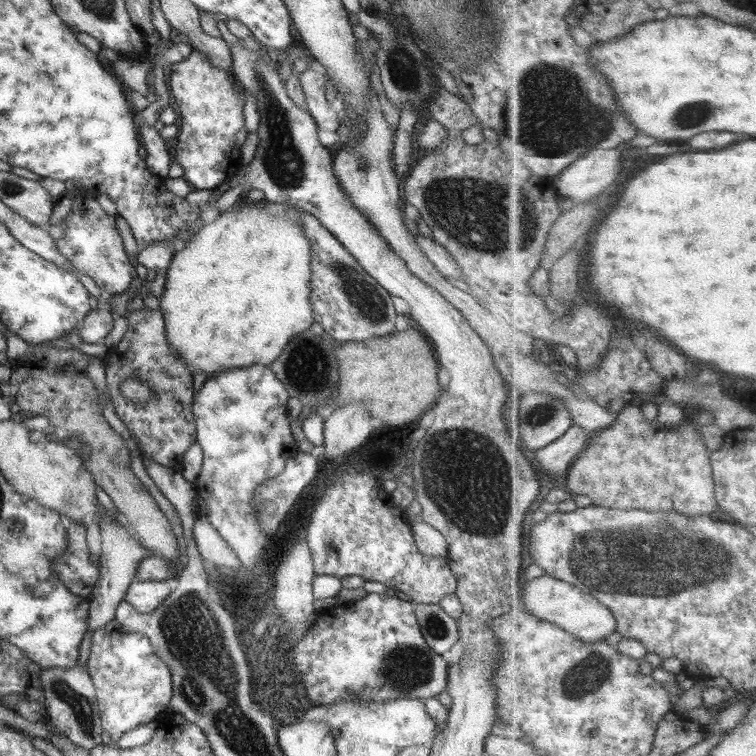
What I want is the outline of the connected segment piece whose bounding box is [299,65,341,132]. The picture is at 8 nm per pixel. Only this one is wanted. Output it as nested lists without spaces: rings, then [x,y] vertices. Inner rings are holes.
[[[313,65],[299,75],[306,99],[306,109],[316,121],[317,126],[330,132],[340,130],[341,119],[338,118],[338,113],[332,110],[330,102],[326,99],[328,78],[326,78],[325,72]]]

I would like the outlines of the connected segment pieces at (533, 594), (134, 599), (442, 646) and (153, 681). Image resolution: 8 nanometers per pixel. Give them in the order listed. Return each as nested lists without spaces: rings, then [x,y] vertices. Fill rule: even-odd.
[[[531,572],[525,582],[523,596],[527,612],[554,622],[587,643],[605,641],[610,634],[618,632],[618,617],[614,611],[596,596],[588,594],[574,583],[543,572]]]
[[[132,581],[129,584],[124,600],[130,603],[139,613],[148,613],[158,608],[162,601],[172,592],[164,581]]]
[[[418,603],[415,609],[415,615],[427,645],[438,655],[448,652],[452,648],[452,645],[459,639],[457,620],[446,614],[439,604]]]
[[[106,628],[93,632],[90,655],[87,661],[88,675],[97,693],[97,706],[103,729],[112,741],[118,741],[124,733],[156,721],[173,696],[170,668],[156,653],[147,636],[128,629]]]

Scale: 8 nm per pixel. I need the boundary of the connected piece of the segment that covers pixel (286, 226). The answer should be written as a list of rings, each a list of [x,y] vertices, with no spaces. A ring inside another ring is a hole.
[[[266,202],[239,203],[220,213],[210,224],[199,226],[187,248],[174,254],[166,271],[159,305],[164,315],[168,343],[184,359],[194,376],[202,371],[206,378],[228,369],[274,363],[296,334],[309,330],[315,322],[310,305],[312,243],[299,220],[273,216]]]

